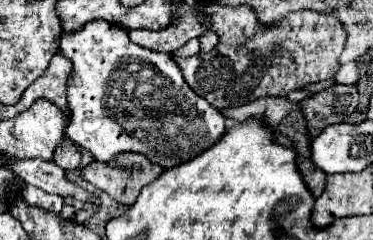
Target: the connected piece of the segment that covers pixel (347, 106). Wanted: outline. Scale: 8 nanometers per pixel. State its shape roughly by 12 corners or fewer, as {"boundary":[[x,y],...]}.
{"boundary":[[339,83],[299,105],[309,135],[357,109],[357,87]]}

